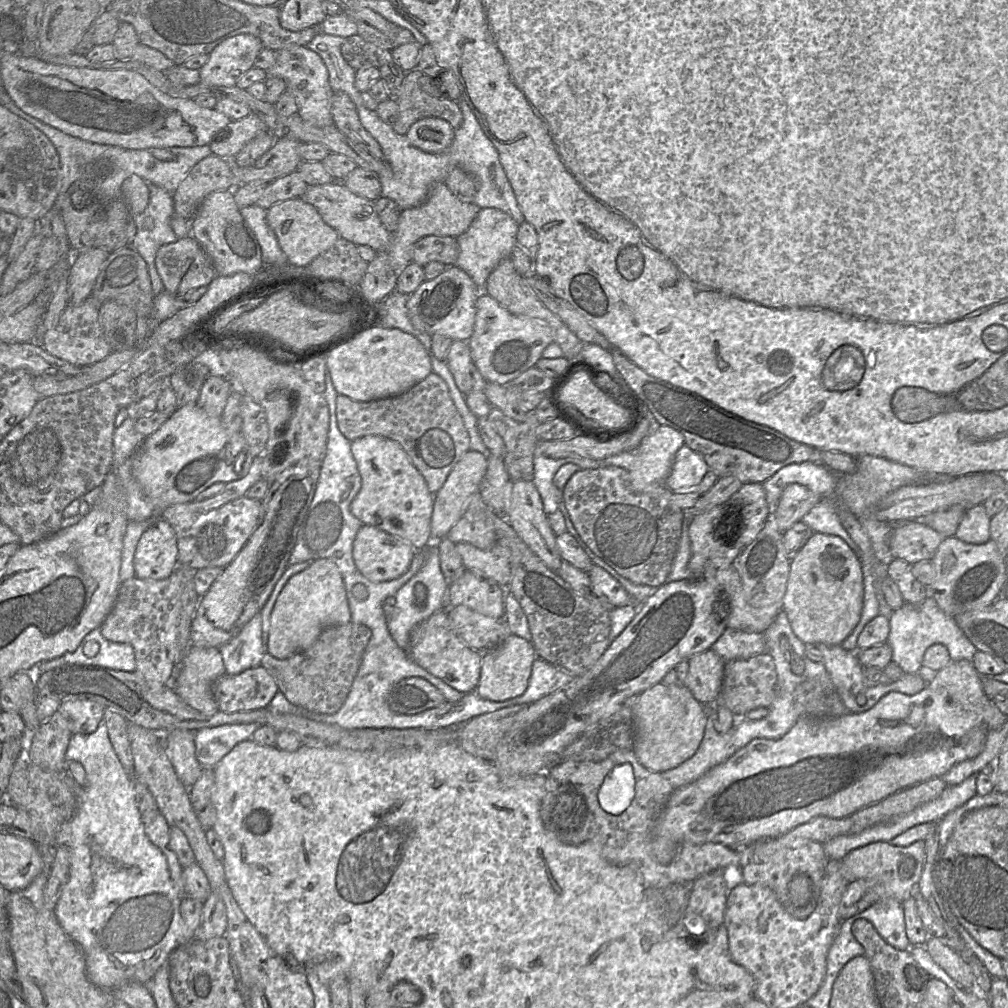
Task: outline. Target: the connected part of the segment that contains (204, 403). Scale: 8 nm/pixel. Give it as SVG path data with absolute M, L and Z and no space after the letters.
M208 375L200 391L198 407L209 416L221 417L231 389L232 385L228 380L221 376Z

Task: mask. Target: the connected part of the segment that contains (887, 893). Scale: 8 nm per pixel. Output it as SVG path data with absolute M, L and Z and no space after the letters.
M918 841L908 847L895 847L887 842L876 842L849 852L841 859L841 874L849 882L858 879L873 879L884 887L884 898L903 902L912 896L921 879L926 860L924 841Z

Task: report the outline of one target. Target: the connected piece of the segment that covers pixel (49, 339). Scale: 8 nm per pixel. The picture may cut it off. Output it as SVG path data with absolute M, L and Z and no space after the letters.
M90 298L78 306L66 306L57 325L43 335L42 347L52 356L77 367L89 366L104 360L112 351L101 329L98 311L99 305Z

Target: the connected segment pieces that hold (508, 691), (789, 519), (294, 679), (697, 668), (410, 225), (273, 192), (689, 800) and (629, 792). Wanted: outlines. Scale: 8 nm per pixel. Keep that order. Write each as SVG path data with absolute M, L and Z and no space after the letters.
M511 634L501 644L482 654L476 693L483 699L503 701L517 697L528 687L536 652L531 642Z
M788 484L782 491L776 510L766 520L773 520L777 529L783 533L821 500L803 485Z
M352 621L329 626L322 630L307 650L283 660L265 653L260 666L271 674L279 690L293 705L315 713L334 714L341 708L350 691L370 637L368 627Z
M711 649L690 657L688 674L683 684L704 706L718 702L724 678L725 661Z
M444 182L433 183L422 204L401 211L398 227L391 233L386 254L397 277L412 261L412 248L419 239L429 235L458 237L469 228L480 210L481 207L474 202L464 203L458 200Z
M298 171L278 178L270 183L255 205L269 209L276 203L301 197L307 190L308 184Z
M951 661L936 673L932 682L921 692L908 696L891 692L882 697L870 710L862 713L848 713L839 717L801 716L793 727L779 739L758 738L739 749L725 762L715 766L696 781L675 788L655 827L651 851L654 859L661 864L669 864L675 858L680 845L684 843L704 844L719 843L730 848L742 848L747 845L775 839L793 828L805 824L816 817L840 819L910 787L919 785L933 778L941 778L955 764L978 756L985 747L989 730L983 720L984 706L989 703L982 687L982 676L976 671L972 661Z
M629 764L615 766L604 778L598 792L601 807L611 813L620 814L634 796L635 779Z

